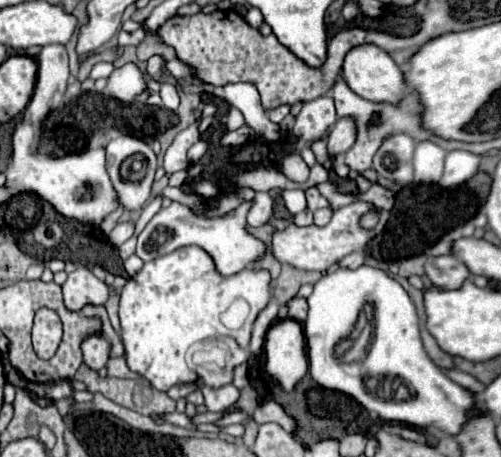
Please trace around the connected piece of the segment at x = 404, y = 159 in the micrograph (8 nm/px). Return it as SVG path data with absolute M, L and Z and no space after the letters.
M392 134L388 136L378 152L374 154L372 168L390 180L400 182L402 186L412 184L412 156L414 156L414 140L408 134Z

